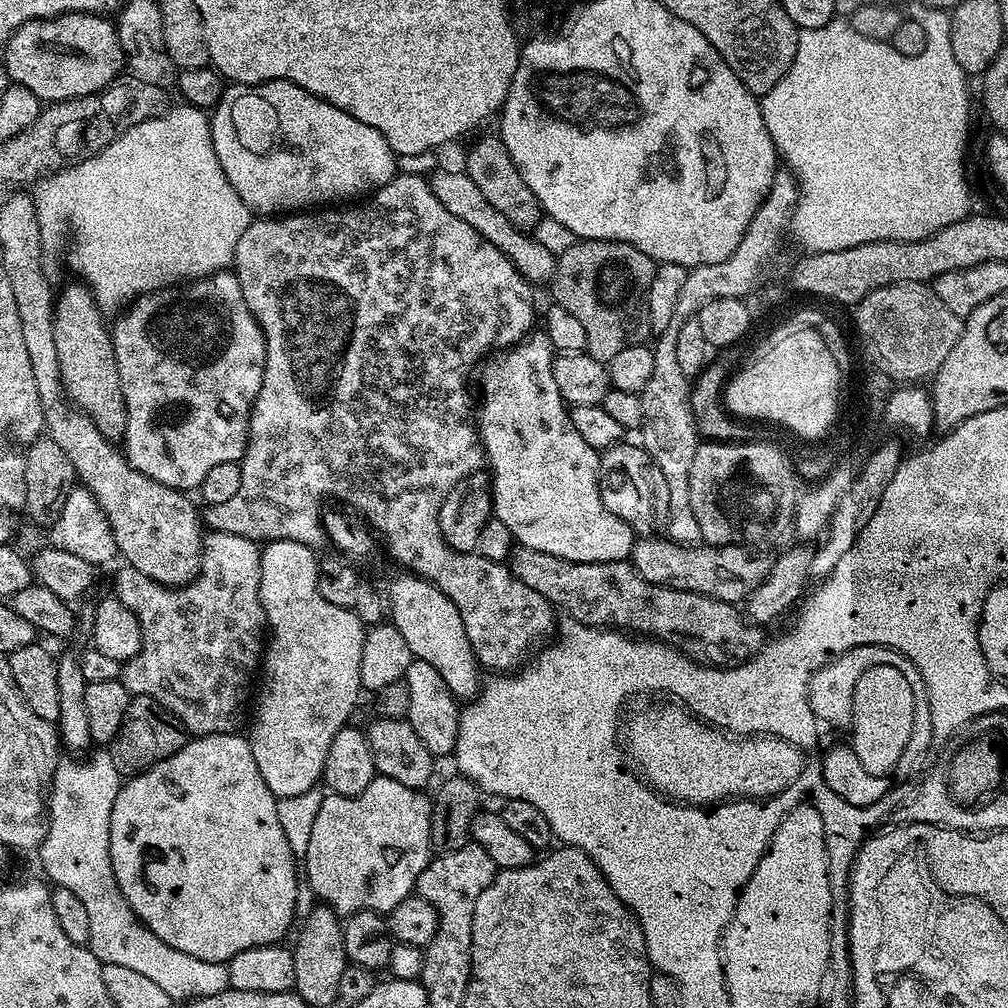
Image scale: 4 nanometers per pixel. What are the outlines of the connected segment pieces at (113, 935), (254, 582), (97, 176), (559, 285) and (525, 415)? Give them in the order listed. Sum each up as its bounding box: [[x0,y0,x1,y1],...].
[[38,750,230,1002],[114,531,266,736],[35,107,250,310],[550,239,657,361],[478,330,634,564]]

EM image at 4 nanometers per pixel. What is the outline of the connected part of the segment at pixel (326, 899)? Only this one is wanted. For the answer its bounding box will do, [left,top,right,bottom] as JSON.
[302,775,434,918]

